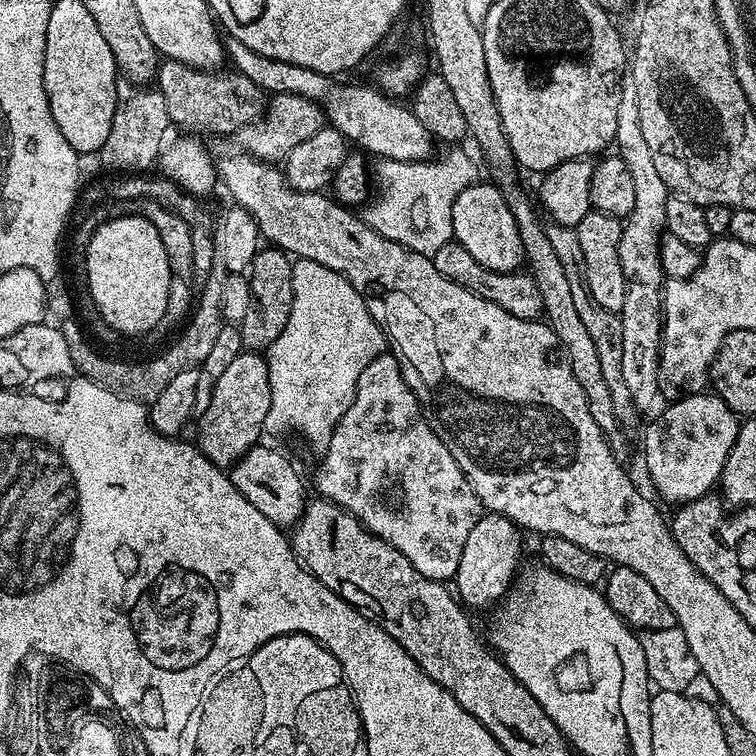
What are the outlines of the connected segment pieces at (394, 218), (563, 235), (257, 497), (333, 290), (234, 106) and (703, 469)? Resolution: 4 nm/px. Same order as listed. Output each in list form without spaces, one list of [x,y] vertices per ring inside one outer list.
[[[448,152],[445,156],[437,158],[429,158],[420,163],[412,163],[410,161],[379,161],[380,169],[375,169],[374,176],[380,179],[380,184],[384,188],[388,188],[381,194],[380,200],[373,199],[369,201],[362,210],[362,218],[374,230],[378,230],[378,234],[382,234],[386,238],[390,238],[394,242],[398,242],[402,246],[406,246],[410,250],[416,251],[420,248],[420,228],[412,228],[412,208],[424,208],[424,256],[431,257],[441,246],[446,246],[453,239],[452,234],[452,211],[454,210],[454,198],[458,198],[458,194],[462,194],[462,190],[466,190],[471,184],[477,183],[476,164],[464,152]]]
[[[549,223],[544,233],[554,250],[558,262],[562,262],[562,270],[566,272],[566,279],[570,282],[570,291],[574,297],[574,306],[578,310],[578,318],[586,326],[590,338],[594,338],[594,346],[598,346],[598,362],[602,362],[602,378],[606,378],[606,386],[610,386],[610,398],[614,400],[614,414],[621,425],[629,426],[638,419],[636,407],[632,405],[630,390],[626,390],[626,382],[622,382],[622,322],[617,313],[602,310],[598,302],[588,293],[584,281],[584,263],[582,262],[582,249],[578,243],[578,234],[575,228],[567,228],[561,224]]]
[[[257,444],[232,465],[232,484],[246,497],[250,506],[254,506],[254,510],[259,510],[263,516],[270,518],[270,522],[274,522],[277,528],[288,530],[297,524],[304,512],[304,484],[300,481],[299,470],[278,449],[267,448],[266,444]]]
[[[297,259],[293,263],[294,302],[290,306],[290,318],[286,322],[286,330],[282,330],[282,334],[278,334],[266,350],[270,370],[270,414],[266,414],[265,433],[297,432],[319,446],[328,445],[337,422],[346,410],[350,410],[362,370],[366,370],[366,366],[370,366],[370,362],[374,362],[374,358],[378,358],[386,348],[384,331],[377,326],[374,318],[360,316],[360,301],[363,299],[358,290],[354,290],[352,283],[344,276],[341,280],[324,276],[325,268],[309,260]]]
[[[165,59],[160,69],[156,71],[155,83],[158,91],[166,98],[166,114],[169,125],[181,128],[184,134],[200,134],[196,132],[232,132],[239,133],[240,129],[247,128],[261,119],[266,107],[266,93],[250,82],[249,78],[235,70],[205,70],[191,68],[177,60]]]
[[[715,394],[682,396],[667,406],[669,408],[665,412],[657,411],[651,417],[653,420],[644,428],[644,468],[648,471],[657,494],[671,506],[679,506],[709,495],[717,487],[722,466],[726,466],[726,458],[730,454],[730,446],[734,446],[741,421],[726,406],[726,402]]]

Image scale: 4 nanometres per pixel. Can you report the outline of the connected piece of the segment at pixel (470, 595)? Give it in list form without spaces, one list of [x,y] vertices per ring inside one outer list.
[[[495,514],[481,515],[474,530],[470,530],[470,535],[466,537],[466,546],[462,549],[462,559],[458,561],[454,577],[455,595],[465,609],[491,609],[513,587],[512,575],[520,564],[520,536],[521,529],[510,518]]]

